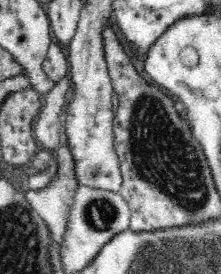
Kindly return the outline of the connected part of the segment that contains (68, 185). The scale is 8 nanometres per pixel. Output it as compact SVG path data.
M69 143L58 149L58 175L55 182L44 191L22 191L22 196L31 209L41 218L53 233L55 241L62 237L62 225L67 219L67 204L74 193L77 182L74 161Z

